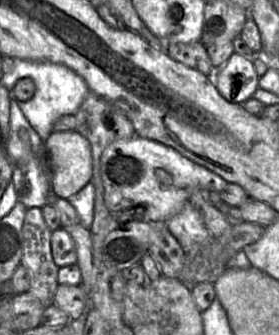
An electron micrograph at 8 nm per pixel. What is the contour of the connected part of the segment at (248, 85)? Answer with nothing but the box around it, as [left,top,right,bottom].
[216,53,259,104]

